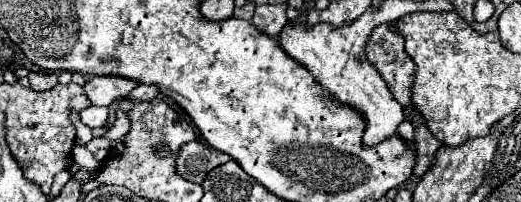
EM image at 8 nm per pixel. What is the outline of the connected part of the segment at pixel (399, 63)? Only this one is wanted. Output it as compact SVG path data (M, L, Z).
M390 24L374 28L366 46L366 58L386 80L392 96L402 106L410 106L414 62L404 50L404 38Z

